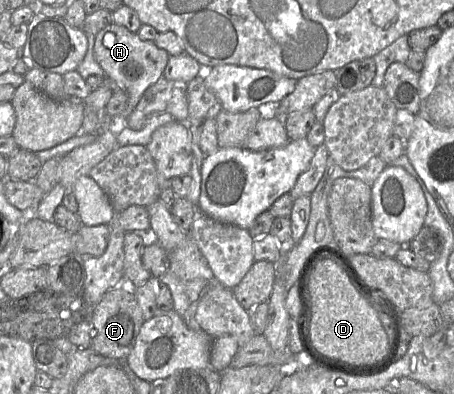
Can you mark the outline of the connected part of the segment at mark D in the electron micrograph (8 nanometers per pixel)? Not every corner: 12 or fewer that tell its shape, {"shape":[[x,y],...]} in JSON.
{"shape":[[333,259],[306,280],[312,346],[335,363],[386,359],[393,315]]}

